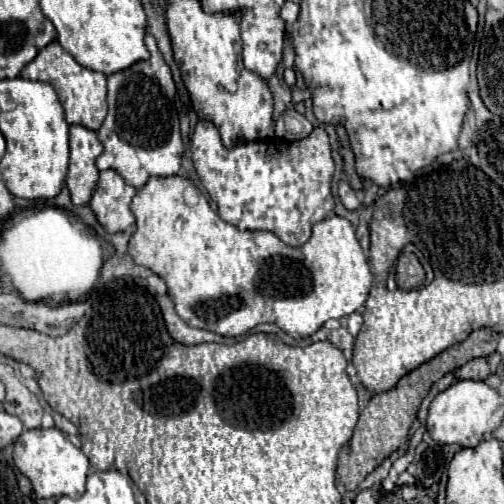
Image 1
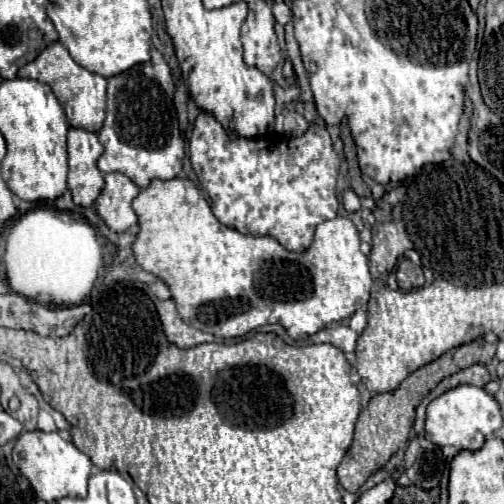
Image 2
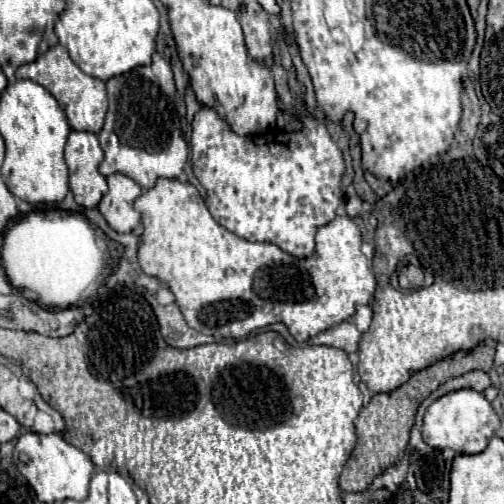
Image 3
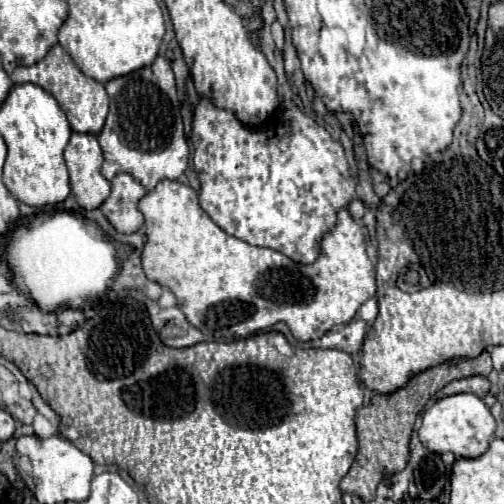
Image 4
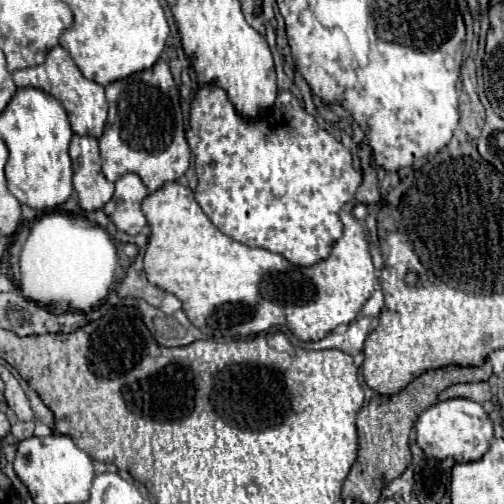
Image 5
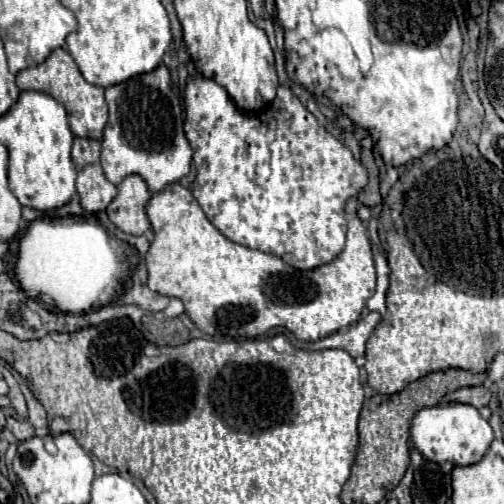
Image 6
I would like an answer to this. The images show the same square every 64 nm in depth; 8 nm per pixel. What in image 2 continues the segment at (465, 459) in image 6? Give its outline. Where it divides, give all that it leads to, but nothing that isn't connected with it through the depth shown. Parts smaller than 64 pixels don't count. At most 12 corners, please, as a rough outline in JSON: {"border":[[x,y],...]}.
{"border":[[462,384],[428,404],[424,436],[480,450],[502,426],[494,396]]}

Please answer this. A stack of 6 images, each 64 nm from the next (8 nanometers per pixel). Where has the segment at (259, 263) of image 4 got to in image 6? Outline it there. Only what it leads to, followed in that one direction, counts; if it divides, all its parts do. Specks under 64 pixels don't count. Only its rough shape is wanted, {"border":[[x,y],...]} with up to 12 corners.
{"border":[[182,184],[150,198],[148,288],[216,342],[320,340],[362,316],[372,246],[308,272],[210,224]]}

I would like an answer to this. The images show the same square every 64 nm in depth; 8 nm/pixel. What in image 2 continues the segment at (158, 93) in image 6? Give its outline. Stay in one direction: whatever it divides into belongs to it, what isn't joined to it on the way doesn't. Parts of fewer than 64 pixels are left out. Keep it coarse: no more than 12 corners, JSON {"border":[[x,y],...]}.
{"border":[[158,50],[108,78],[100,172],[180,174],[174,80]]}

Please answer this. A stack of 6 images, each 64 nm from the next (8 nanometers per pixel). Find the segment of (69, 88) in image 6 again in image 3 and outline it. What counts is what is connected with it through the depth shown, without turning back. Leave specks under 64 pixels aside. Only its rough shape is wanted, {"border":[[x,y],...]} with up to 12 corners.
{"border":[[60,44],[16,70],[44,86],[74,130],[98,134],[104,82],[84,74]]}

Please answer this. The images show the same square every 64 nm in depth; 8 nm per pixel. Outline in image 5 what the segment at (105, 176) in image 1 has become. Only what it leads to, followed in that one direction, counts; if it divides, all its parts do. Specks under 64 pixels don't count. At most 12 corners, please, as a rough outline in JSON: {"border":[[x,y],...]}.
{"border":[[124,174],[104,212],[124,234],[140,234],[140,204],[148,190],[136,174]]}

